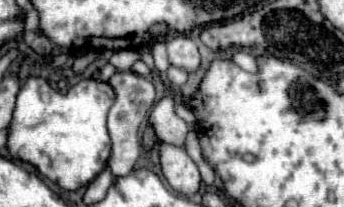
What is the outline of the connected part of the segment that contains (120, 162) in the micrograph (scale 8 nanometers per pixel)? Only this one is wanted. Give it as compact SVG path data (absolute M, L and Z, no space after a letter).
M123 71L123 73L115 73L109 79L109 85L115 89L115 103L109 111L109 135L113 141L113 149L111 149L111 157L109 157L109 169L113 173L113 177L125 177L133 171L135 161L141 155L141 145L139 145L139 125L141 121L147 117L149 109L155 103L155 87L151 81L147 81L141 75L135 75L133 71Z

